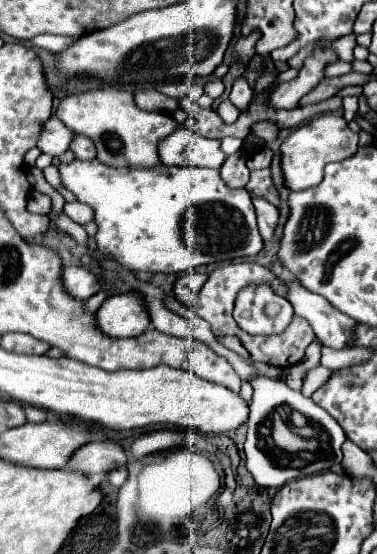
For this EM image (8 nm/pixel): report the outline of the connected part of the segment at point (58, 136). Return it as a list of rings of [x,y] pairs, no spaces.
[[[52,116],[48,120],[48,124],[44,124],[44,132],[40,134],[38,146],[42,152],[50,154],[50,156],[60,156],[70,148],[72,136],[74,132],[70,128],[66,128],[56,116]]]

